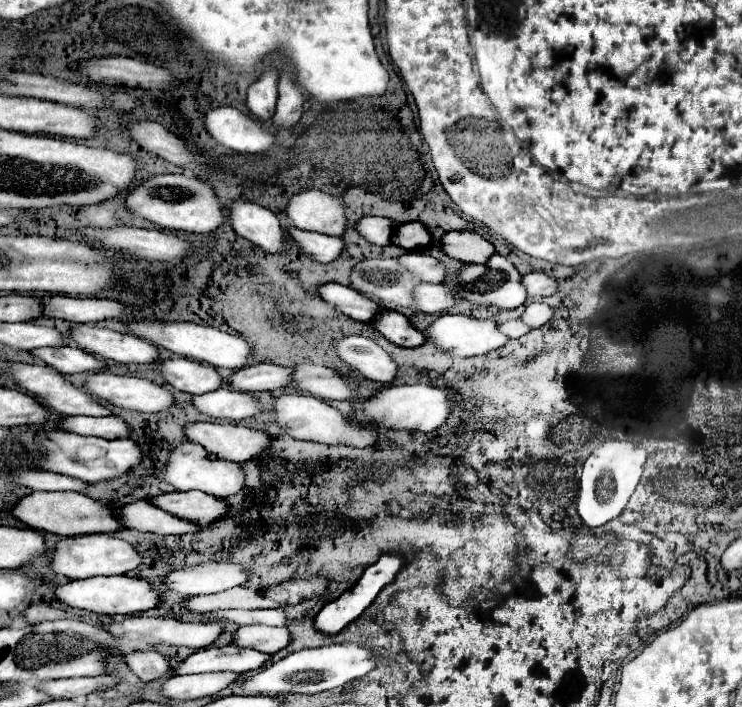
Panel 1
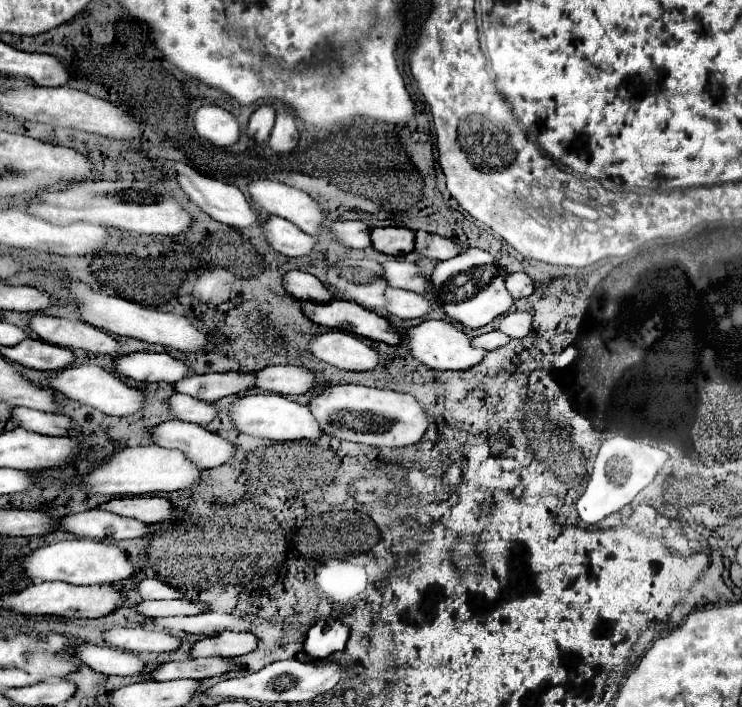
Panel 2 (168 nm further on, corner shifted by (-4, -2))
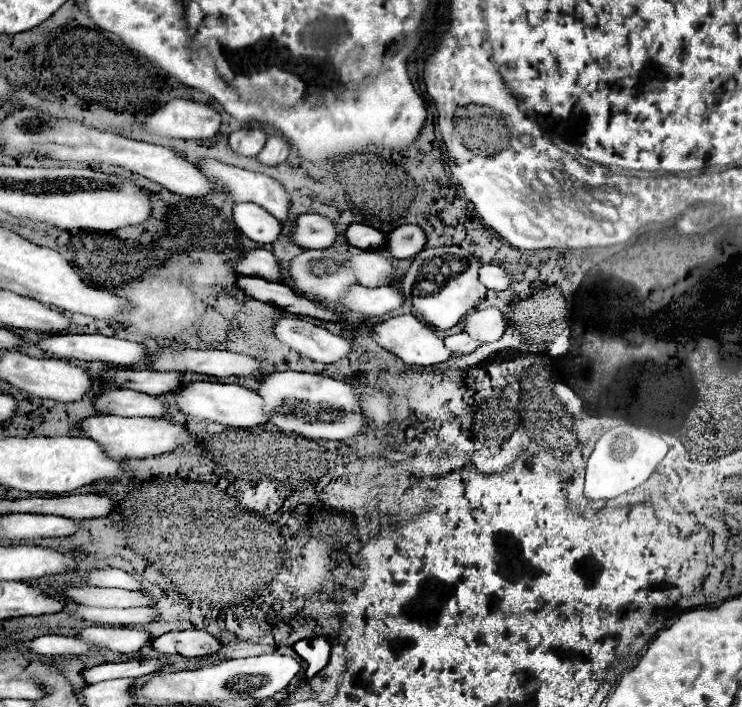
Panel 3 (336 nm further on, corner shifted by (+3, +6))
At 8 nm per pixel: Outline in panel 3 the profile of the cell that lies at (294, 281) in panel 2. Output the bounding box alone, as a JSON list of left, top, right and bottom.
[234,249,280,281]

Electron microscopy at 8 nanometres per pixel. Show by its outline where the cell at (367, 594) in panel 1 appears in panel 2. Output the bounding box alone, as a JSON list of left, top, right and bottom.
[305,617,349,659]

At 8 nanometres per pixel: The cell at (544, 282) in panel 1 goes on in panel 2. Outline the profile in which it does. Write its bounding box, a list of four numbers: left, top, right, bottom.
[505,273,535,299]

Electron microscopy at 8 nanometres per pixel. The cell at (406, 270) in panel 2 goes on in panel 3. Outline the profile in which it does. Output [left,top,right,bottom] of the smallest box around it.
[348,251,394,287]

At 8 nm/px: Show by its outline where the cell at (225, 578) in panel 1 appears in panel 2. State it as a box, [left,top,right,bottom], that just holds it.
[139,579,185,599]

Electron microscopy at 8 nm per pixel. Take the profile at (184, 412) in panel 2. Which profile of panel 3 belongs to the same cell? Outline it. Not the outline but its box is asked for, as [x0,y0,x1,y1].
[96,389,166,417]

